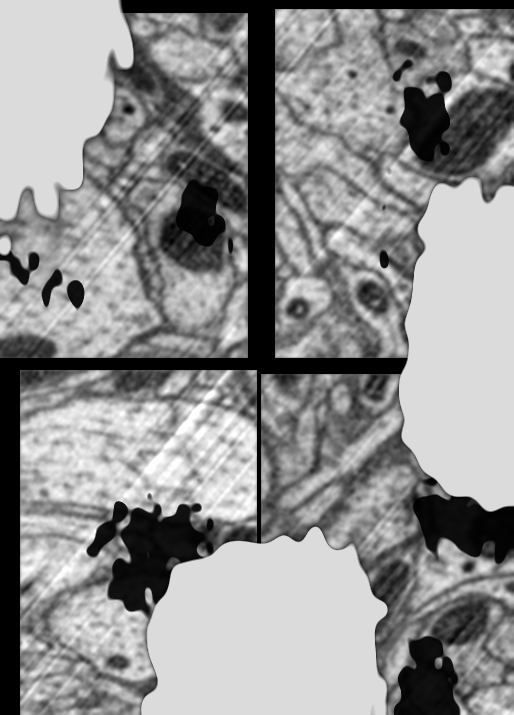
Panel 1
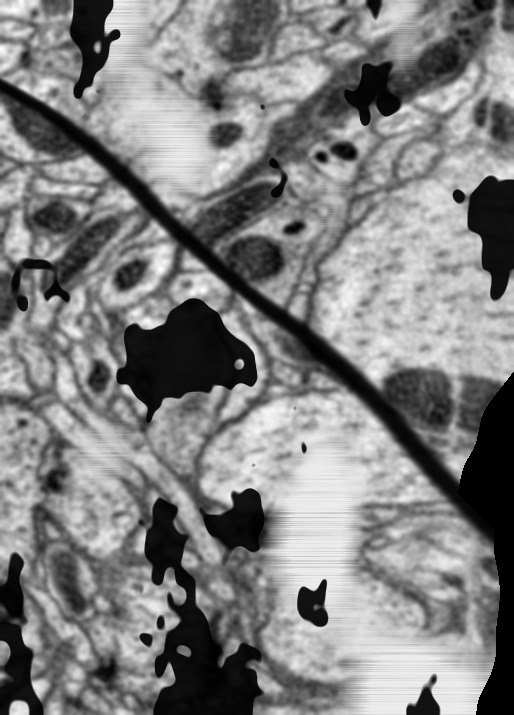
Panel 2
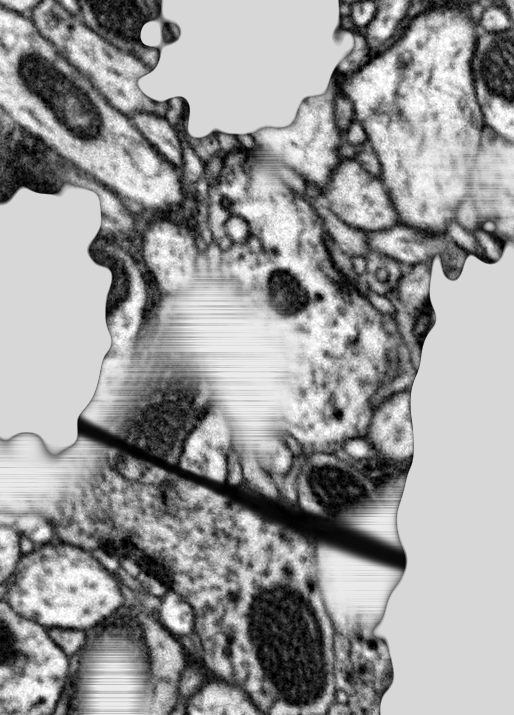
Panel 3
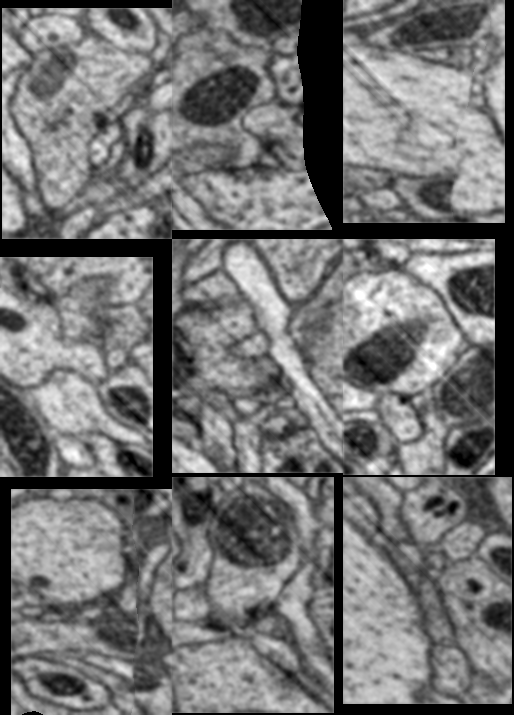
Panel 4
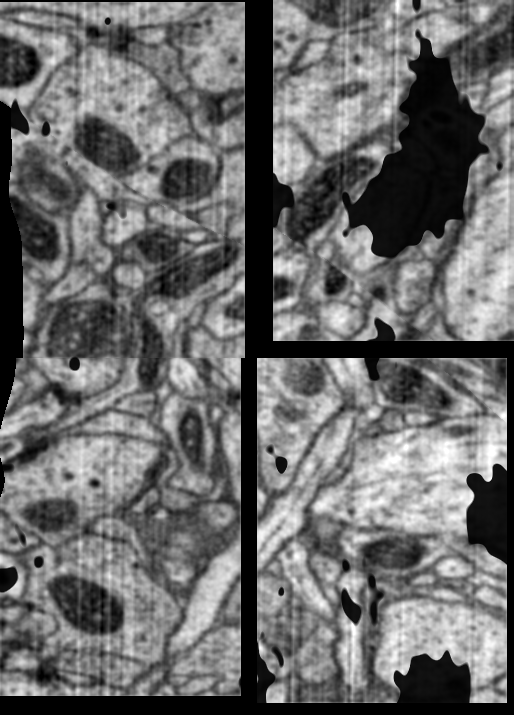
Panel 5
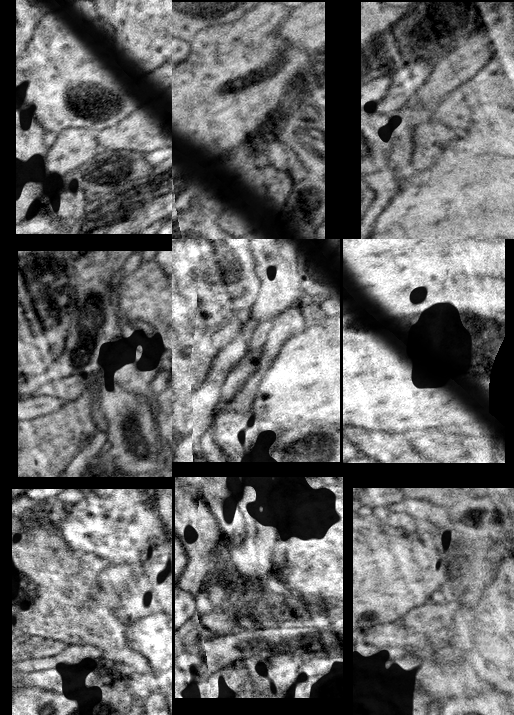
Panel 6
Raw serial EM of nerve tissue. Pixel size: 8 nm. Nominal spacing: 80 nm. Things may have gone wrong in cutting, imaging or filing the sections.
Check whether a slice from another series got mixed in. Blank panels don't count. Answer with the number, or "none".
3

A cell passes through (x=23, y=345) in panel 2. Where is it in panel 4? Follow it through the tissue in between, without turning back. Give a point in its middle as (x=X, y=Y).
(x=188, y=606)

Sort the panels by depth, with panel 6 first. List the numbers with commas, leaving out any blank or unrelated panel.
6, 5, 4, 2, 1

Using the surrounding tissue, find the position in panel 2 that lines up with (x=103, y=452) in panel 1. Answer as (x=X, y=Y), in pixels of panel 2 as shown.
(x=386, y=448)

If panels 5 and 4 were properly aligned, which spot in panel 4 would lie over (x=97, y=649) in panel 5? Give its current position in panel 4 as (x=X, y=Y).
(x=200, y=137)

